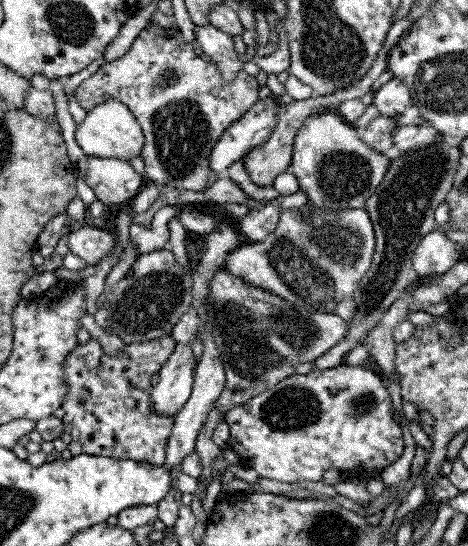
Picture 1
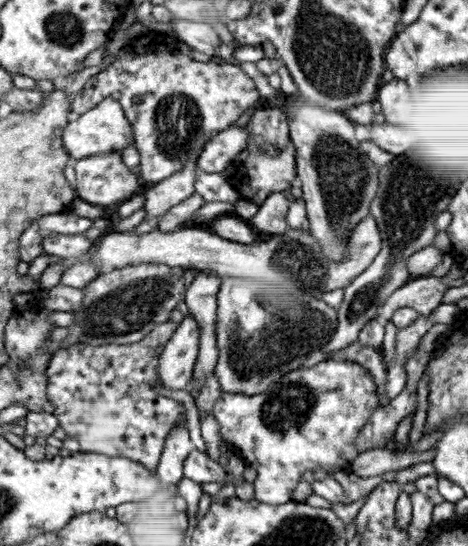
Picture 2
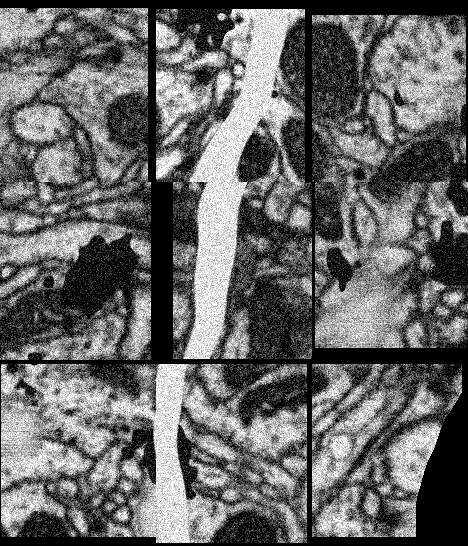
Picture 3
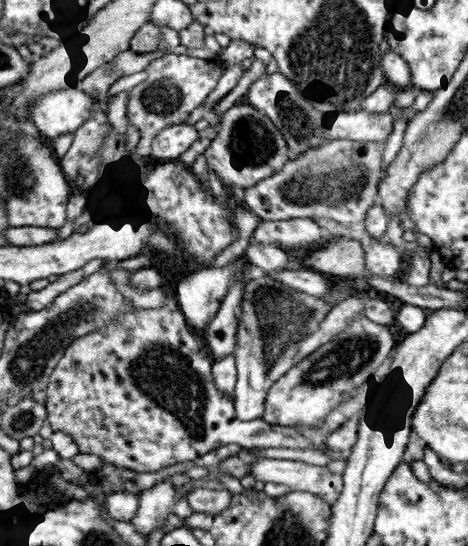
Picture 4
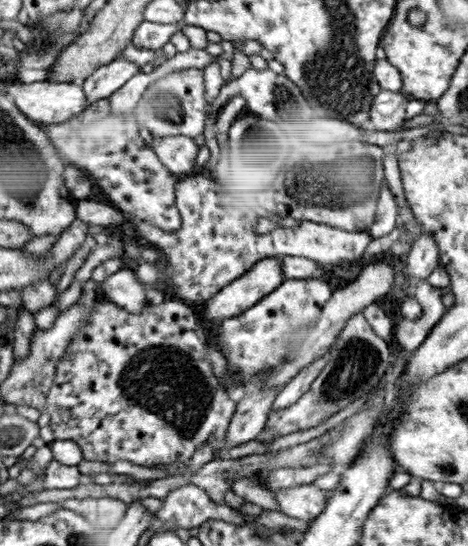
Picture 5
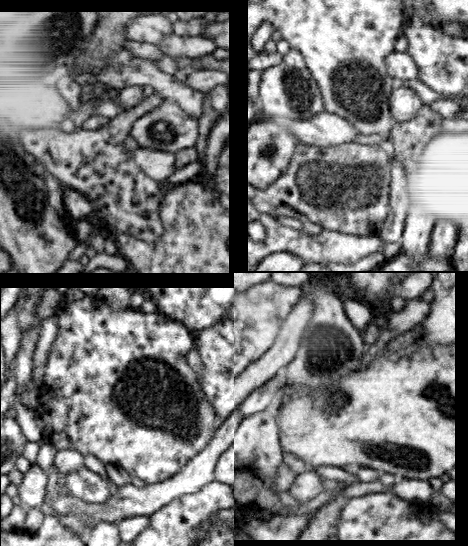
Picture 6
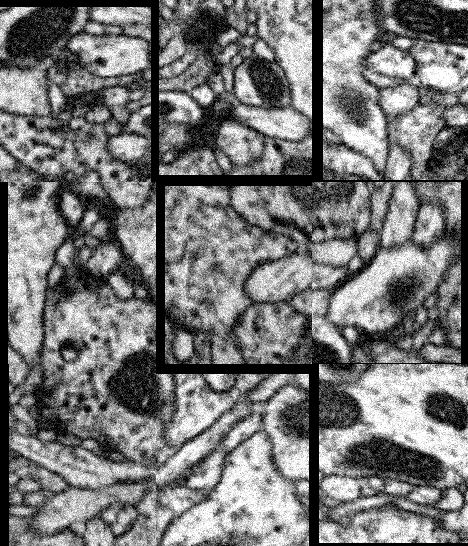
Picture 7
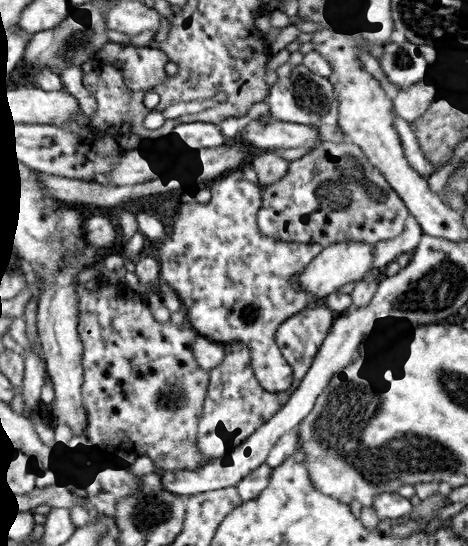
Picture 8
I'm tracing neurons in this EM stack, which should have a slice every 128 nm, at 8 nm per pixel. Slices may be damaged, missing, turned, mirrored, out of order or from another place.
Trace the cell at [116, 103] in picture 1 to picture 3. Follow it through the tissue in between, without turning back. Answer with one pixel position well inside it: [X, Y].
[42, 122]

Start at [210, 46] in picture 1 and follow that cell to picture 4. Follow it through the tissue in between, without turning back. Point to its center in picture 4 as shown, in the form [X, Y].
[171, 12]

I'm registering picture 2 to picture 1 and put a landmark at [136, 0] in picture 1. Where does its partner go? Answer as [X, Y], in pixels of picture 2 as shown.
[132, 6]

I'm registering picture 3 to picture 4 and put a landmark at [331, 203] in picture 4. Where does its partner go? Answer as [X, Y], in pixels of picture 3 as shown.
[325, 187]

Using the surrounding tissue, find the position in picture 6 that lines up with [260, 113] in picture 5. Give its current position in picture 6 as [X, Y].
[277, 113]

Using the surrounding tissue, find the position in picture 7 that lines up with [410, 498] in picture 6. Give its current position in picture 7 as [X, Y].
[432, 507]

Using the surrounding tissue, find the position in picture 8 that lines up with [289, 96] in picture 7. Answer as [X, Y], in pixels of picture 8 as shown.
[332, 112]

